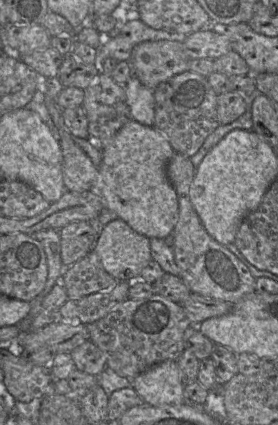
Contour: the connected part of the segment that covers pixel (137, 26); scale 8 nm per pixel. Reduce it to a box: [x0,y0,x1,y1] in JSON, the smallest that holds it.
[96,19,187,66]

